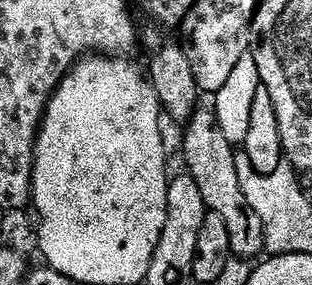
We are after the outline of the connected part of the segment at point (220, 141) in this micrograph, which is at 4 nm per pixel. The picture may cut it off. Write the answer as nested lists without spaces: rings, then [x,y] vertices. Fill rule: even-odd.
[[[195,110],[190,122],[185,124],[184,127],[184,131],[186,131],[185,170],[195,179],[196,185],[200,187],[200,192],[204,197],[207,208],[220,213],[220,217],[224,217],[224,225],[228,225],[228,241],[231,245],[237,244],[239,239],[244,246],[250,247],[254,243],[253,235],[255,237],[261,236],[262,222],[260,217],[250,213],[247,214],[246,223],[242,223],[238,227],[233,213],[230,212],[230,207],[234,211],[243,211],[244,213],[250,211],[250,206],[242,192],[240,177],[236,169],[236,161],[234,160],[236,154],[235,144],[230,143],[228,137],[224,137],[224,133],[218,124],[218,118],[214,116],[213,110],[202,110]]]

